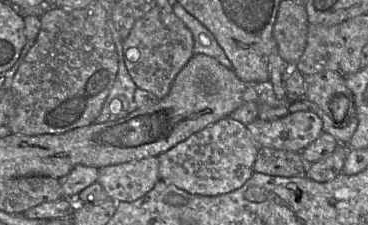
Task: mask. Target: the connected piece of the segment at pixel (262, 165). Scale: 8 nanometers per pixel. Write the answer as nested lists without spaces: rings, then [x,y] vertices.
[[[260,148],[253,170],[270,176],[294,177],[304,175],[307,167],[300,152]]]

